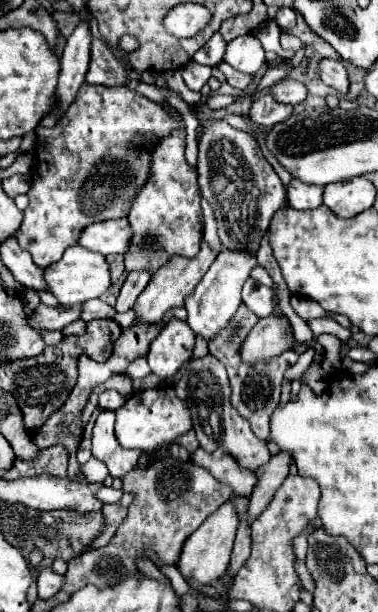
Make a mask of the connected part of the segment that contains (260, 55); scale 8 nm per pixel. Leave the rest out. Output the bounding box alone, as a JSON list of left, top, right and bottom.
[224,34,266,74]

